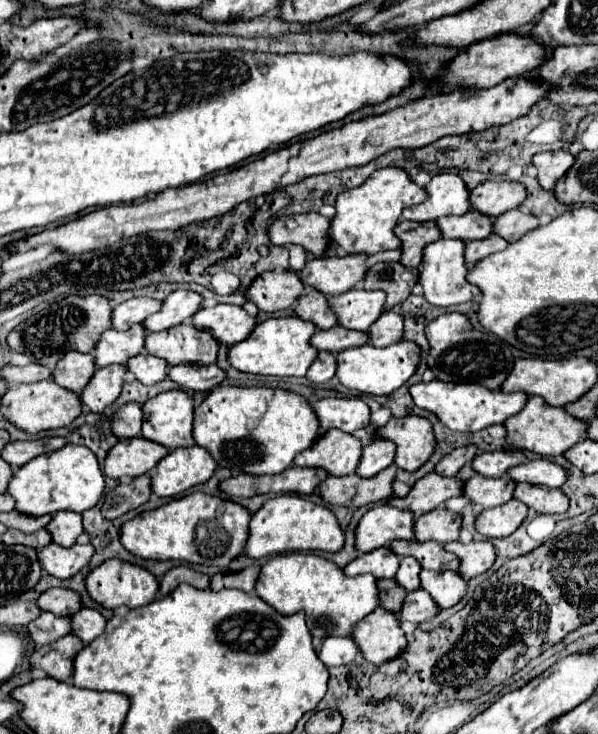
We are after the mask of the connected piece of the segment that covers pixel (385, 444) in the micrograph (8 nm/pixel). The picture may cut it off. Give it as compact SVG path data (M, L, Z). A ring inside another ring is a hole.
M371 441L361 455L361 461L357 465L359 477L373 477L379 471L387 469L393 463L395 457L395 445L391 441Z

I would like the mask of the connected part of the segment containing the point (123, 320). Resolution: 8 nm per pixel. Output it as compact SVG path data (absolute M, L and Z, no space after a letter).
M149 297L129 299L129 301L113 307L113 311L111 311L113 329L127 331L131 325L145 321L145 317L149 317L149 313L155 313L157 309L159 309L159 301L155 301L155 299L149 299Z

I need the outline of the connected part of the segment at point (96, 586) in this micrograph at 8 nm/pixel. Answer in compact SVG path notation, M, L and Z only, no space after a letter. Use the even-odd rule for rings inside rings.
M125 561L101 563L85 577L85 587L87 587L87 593L91 595L91 599L97 601L105 609L117 609L121 605L125 605L129 609L145 607L157 597L157 591L159 591L159 583L157 583L155 575L151 575L147 569L143 569L139 565L131 565Z

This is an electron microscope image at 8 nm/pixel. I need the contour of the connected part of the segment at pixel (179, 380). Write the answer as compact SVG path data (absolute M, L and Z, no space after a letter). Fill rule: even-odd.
M177 365L169 367L167 379L183 391L211 391L225 379L225 373L217 365Z

